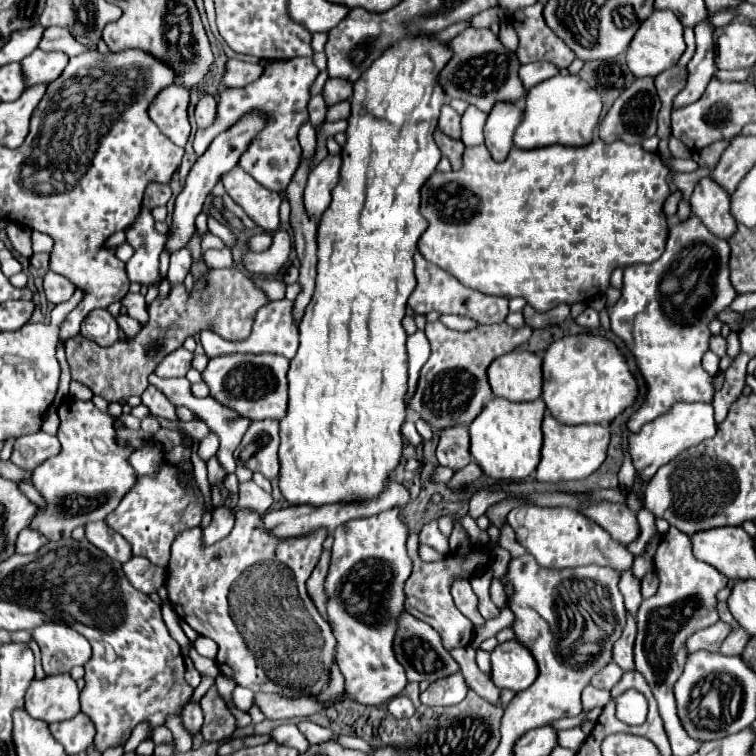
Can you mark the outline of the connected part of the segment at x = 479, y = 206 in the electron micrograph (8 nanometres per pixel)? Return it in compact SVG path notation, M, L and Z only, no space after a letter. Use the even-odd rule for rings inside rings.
M594 140L592 146L580 146L580 148L570 148L570 146L546 146L546 148L534 148L534 150L522 150L522 148L512 148L510 156L506 162L494 162L486 146L470 146L462 154L462 168L456 170L454 174L432 174L426 184L420 190L420 212L428 220L426 232L420 236L418 242L418 252L432 264L440 266L442 270L450 272L456 276L464 286L480 290L482 294L492 294L492 296L504 296L504 298L516 298L522 296L534 310L546 312L554 308L556 304L568 302L586 302L598 292L604 294L608 288L608 280L614 268L624 268L632 264L650 264L658 260L664 252L666 236L668 236L668 224L662 214L662 204L668 198L668 168L660 162L658 154L654 152L644 152L642 146L638 144L624 144L624 142L614 142L614 144L604 144L602 140Z

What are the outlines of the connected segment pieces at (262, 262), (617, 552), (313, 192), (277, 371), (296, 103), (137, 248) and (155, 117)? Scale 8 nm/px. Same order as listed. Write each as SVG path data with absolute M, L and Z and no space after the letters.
M276 230L272 234L272 244L268 250L260 254L242 254L242 266L250 274L266 274L276 276L284 270L292 252L292 236L286 230Z
M524 504L508 514L508 524L516 532L516 540L536 558L536 562L544 568L576 568L586 564L610 566L614 570L632 568L632 554L620 542L614 542L610 534L600 528L590 518L582 516L570 508L542 508L534 504Z
M328 154L312 172L304 190L304 206L308 214L320 216L330 206L330 192L340 178L342 156Z
M224 354L210 358L206 370L202 372L202 380L210 388L210 396L230 406L242 416L250 420L266 420L266 418L284 418L288 406L288 358L280 354Z
M290 58L290 60L280 60L280 62L270 62L264 68L262 78L258 78L254 84L246 86L246 88L228 88L222 96L220 96L220 104L218 104L218 116L216 122L206 128L206 130L198 130L194 136L194 152L198 156L202 156L206 152L206 148L210 146L212 138L218 136L220 132L228 130L240 116L244 116L246 112L252 112L254 108L264 110L268 114L268 124L266 128L252 140L252 144L248 146L248 150L242 154L240 158L240 166L252 176L256 178L262 186L266 186L268 190L280 192L288 186L290 178L294 176L300 158L302 158L302 148L298 144L298 128L302 126L302 122L308 120L308 110L306 104L310 100L310 86L316 80L319 70L314 66L312 58Z
M142 208L136 222L126 230L134 256L126 262L126 276L130 282L152 284L158 280L158 256L166 244L166 236L154 228L150 208Z
M170 84L154 96L154 102L148 108L148 116L152 118L152 122L178 146L184 146L186 136L190 136L188 104L188 90L180 84Z

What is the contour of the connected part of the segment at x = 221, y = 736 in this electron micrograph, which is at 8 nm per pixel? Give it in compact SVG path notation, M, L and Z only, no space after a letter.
M216 684L208 688L208 692L200 700L202 712L204 712L204 724L200 734L204 736L206 742L220 742L226 740L234 730L236 730L236 720L228 712L224 700L220 698Z

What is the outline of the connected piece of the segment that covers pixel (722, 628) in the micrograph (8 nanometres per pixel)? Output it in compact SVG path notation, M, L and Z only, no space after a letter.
M716 622L714 626L702 628L696 634L692 634L686 640L686 650L688 652L696 652L696 650L710 650L710 652L718 652L720 644L724 642L724 638L728 636L730 626L726 622Z

